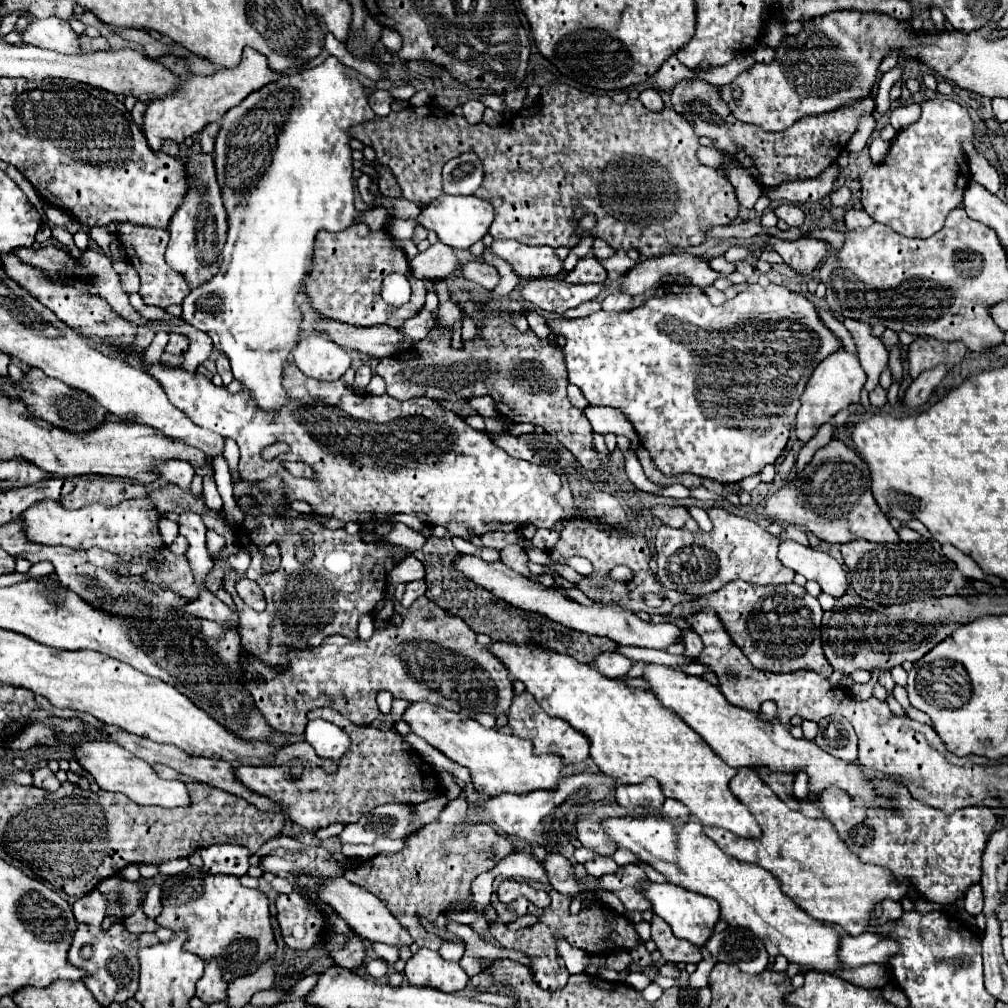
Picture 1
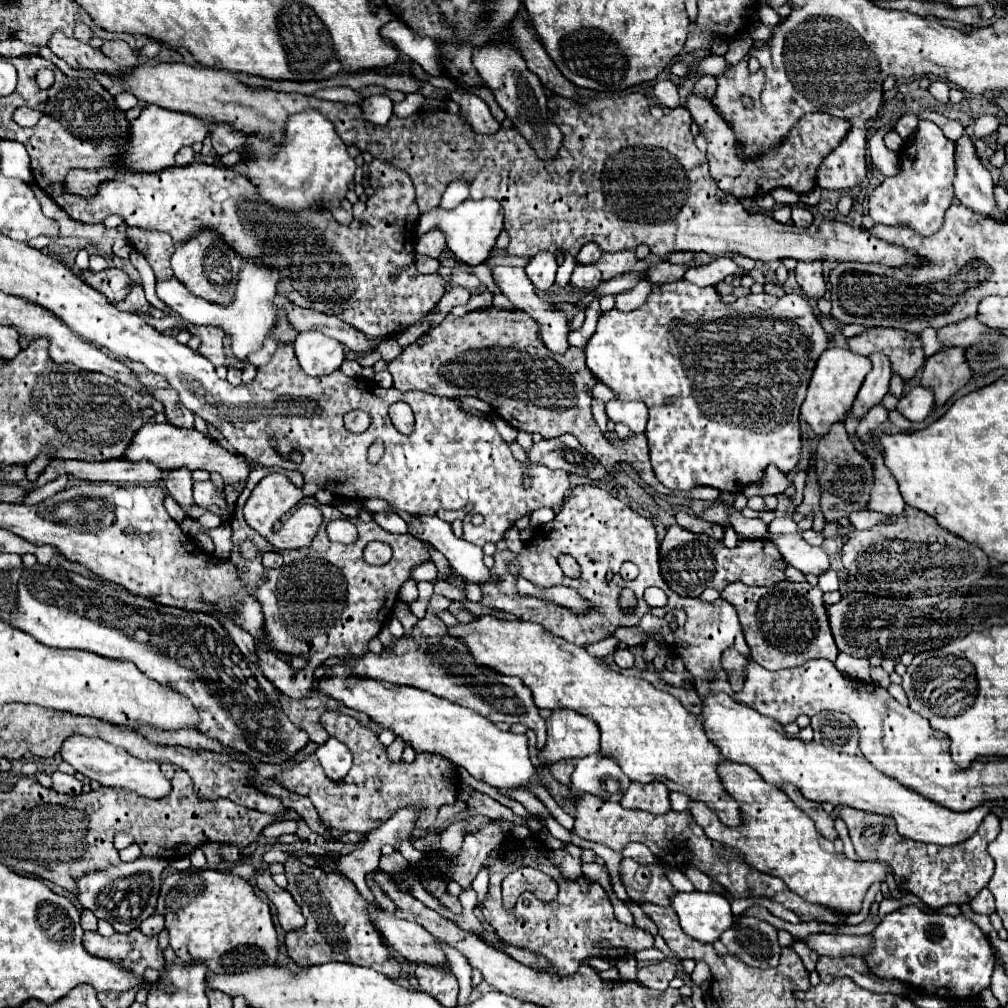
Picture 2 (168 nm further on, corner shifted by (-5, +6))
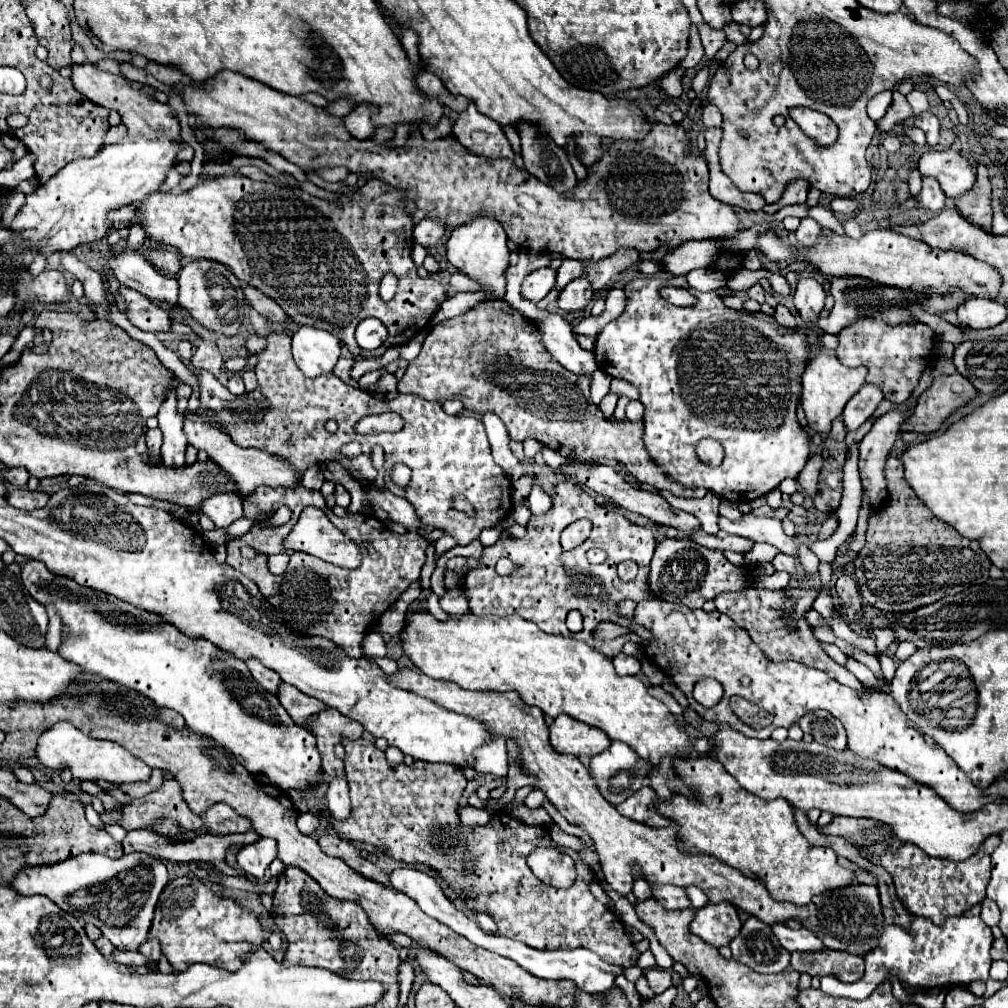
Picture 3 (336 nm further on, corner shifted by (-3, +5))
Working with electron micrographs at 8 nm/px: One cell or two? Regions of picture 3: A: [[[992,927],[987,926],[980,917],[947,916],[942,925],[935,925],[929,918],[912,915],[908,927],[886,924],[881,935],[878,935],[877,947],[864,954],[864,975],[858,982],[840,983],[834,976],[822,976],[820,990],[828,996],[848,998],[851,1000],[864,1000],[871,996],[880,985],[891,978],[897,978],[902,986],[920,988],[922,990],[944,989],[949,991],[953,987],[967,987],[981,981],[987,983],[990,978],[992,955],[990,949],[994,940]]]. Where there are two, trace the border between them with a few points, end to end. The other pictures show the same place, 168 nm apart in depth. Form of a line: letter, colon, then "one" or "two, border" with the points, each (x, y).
A: one

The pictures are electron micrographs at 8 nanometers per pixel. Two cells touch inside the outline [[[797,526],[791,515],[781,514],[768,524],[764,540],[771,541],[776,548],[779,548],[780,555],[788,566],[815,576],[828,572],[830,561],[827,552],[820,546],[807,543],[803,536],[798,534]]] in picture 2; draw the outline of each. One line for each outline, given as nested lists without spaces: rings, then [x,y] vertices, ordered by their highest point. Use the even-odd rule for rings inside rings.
[[[781,514],[777,518],[768,524],[768,532],[772,534],[794,534],[797,532],[797,523],[791,518],[791,515]]]
[[[767,532],[764,540],[771,541],[779,548],[788,566],[793,566],[804,574],[815,576],[826,573],[830,569],[830,561],[827,552],[820,546],[810,545],[803,536],[794,534],[772,534]]]

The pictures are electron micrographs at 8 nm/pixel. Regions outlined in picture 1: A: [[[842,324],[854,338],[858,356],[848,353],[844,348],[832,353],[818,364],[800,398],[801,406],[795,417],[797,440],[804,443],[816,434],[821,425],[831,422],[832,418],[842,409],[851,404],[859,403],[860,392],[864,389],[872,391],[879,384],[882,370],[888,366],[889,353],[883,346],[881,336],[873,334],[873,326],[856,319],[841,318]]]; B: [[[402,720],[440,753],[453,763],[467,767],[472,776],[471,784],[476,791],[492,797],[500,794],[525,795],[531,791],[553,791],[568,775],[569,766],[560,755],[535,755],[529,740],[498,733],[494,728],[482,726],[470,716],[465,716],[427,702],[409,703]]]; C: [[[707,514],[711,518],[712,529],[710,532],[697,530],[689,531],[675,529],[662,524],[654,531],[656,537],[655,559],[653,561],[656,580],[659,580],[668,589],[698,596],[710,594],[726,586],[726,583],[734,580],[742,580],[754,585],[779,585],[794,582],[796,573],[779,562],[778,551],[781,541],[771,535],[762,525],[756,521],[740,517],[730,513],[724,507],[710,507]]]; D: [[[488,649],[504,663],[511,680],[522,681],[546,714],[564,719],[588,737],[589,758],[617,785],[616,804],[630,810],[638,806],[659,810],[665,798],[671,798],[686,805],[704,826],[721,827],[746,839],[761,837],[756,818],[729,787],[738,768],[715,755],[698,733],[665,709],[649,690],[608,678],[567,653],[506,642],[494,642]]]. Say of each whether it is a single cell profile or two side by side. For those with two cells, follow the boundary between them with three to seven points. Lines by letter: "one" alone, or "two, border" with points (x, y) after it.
A: two, border (858, 356), (857, 359), (866, 375), (863, 387)
B: one
C: one
D: two, border (616, 784), (637, 783), (648, 776), (653, 776), (665, 797)

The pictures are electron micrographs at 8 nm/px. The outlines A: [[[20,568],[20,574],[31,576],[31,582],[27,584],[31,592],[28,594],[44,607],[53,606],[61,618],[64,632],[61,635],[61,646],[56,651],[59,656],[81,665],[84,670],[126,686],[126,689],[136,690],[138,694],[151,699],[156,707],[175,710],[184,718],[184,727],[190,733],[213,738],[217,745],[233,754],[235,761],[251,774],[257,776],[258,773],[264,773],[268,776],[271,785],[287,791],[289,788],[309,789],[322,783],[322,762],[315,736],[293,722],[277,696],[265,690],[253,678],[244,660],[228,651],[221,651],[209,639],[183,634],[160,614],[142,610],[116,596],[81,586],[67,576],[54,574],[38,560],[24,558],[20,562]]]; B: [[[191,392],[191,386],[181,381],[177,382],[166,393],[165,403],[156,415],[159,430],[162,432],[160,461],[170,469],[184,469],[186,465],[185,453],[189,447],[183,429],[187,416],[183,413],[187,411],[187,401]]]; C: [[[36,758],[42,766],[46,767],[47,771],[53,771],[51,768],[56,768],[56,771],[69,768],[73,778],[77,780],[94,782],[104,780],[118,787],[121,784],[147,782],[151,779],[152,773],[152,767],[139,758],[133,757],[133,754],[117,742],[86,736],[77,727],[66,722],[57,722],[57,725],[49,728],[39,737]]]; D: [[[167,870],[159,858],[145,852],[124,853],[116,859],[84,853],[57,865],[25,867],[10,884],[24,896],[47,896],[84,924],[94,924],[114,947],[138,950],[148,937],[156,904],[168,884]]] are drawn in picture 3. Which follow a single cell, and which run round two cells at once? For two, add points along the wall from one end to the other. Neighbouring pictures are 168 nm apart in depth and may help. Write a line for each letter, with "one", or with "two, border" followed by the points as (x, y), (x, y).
A: one
B: two, border (176, 384), (174, 391), (175, 403), (177, 408), (183, 412)
C: one
D: one

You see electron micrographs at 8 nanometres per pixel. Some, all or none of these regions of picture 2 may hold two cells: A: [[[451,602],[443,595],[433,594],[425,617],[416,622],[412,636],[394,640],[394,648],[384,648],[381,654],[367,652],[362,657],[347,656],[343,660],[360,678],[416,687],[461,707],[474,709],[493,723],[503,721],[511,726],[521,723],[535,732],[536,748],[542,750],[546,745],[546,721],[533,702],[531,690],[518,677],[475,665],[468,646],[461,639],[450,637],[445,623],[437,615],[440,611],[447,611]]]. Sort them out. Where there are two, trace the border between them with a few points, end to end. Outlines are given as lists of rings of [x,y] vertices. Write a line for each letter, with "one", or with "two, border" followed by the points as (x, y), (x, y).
A: one

